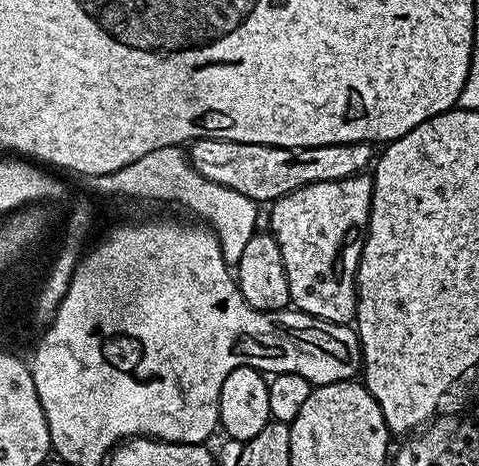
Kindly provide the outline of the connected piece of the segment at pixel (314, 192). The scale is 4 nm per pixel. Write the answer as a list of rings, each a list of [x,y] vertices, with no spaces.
[[[367,175],[315,183],[286,193],[270,206],[269,232],[281,251],[289,279],[291,305],[322,321],[345,325],[355,320],[355,276],[371,214],[371,183]]]

